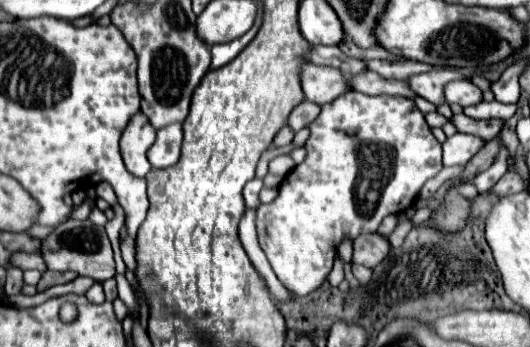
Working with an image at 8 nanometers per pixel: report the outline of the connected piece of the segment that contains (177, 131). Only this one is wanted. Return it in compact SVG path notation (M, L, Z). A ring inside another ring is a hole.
M170 124L158 130L156 142L148 150L148 160L152 168L170 168L180 158L180 144L182 144L182 126Z

